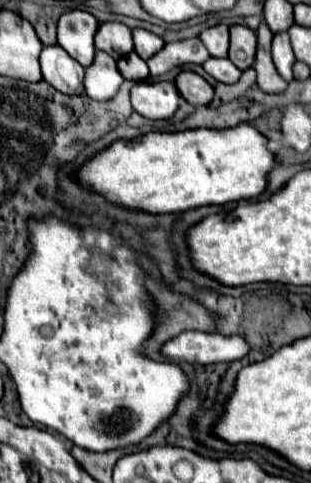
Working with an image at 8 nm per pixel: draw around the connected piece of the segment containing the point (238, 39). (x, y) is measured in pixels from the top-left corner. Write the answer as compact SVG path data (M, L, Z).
M231 26L229 32L231 32L229 58L239 70L247 70L255 62L257 34L247 26Z

